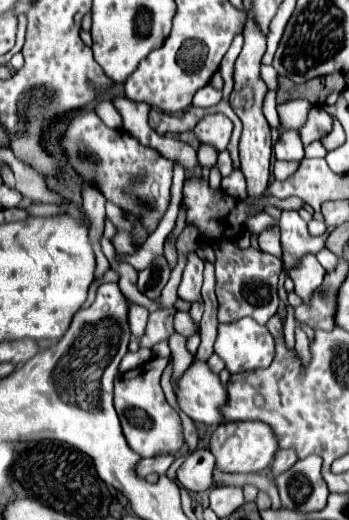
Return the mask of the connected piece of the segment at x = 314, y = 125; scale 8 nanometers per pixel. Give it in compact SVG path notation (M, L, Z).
M313 106L305 126L299 128L303 145L307 146L307 144L311 144L315 140L321 140L323 136L327 136L331 132L331 128L333 128L331 116L321 106Z

